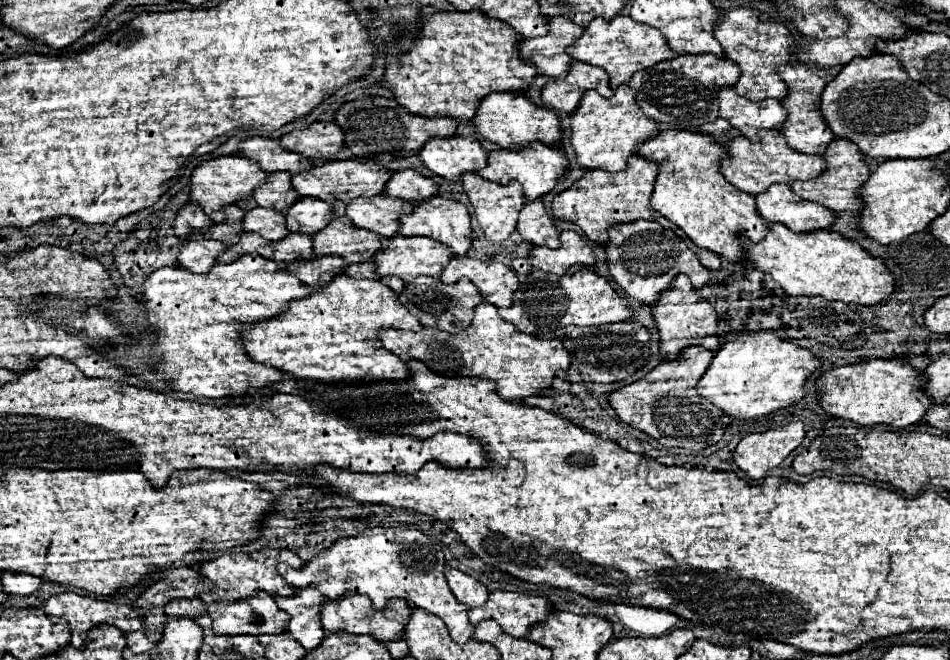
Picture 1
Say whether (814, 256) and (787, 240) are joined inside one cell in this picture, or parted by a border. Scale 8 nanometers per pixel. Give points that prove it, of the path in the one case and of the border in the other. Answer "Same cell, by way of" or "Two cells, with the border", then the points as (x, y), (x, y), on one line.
Same cell, by way of (800, 245)

